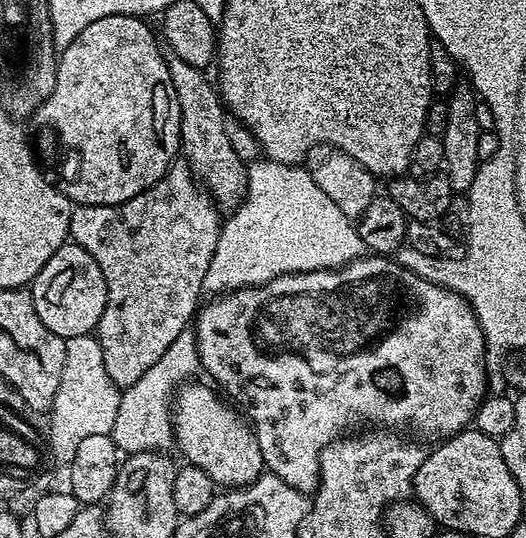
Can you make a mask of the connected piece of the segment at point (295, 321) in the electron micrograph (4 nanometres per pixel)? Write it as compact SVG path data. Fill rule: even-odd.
M364 254L359 259L346 264L344 268L326 268L316 272L294 272L288 276L273 278L268 284L256 284L254 288L237 288L233 292L222 293L218 298L212 300L215 300L212 304L204 303L198 309L193 320L195 345L199 351L199 363L202 371L204 373L207 371L216 380L214 383L245 413L246 419L255 429L255 437L261 446L261 458L266 471L270 475L281 478L281 482L285 482L285 486L293 486L293 490L298 492L314 493L315 489L319 487L319 453L328 444L333 444L340 439L346 433L343 431L353 427L358 420L364 420L367 424L379 423L375 425L382 426L387 430L412 432L412 434L407 434L423 442L428 442L427 440L442 442L448 436L455 436L464 431L474 421L479 404L488 395L487 347L485 346L483 330L475 316L475 311L471 309L471 303L457 290L452 290L442 284L434 284L421 278L415 272L404 270L396 259L378 254ZM399 288L403 291L404 302L411 307L403 316L403 332L399 329L398 314L387 312L391 308L387 296L397 295Z

